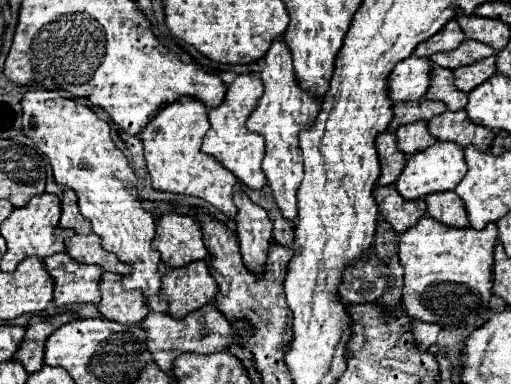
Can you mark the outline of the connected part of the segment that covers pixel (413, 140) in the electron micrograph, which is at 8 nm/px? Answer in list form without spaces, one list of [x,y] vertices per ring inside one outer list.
[[[423,121],[401,125],[395,131],[395,135],[397,135],[397,147],[403,149],[403,153],[407,153],[407,155],[427,149],[429,145],[433,145],[437,141],[433,135],[429,135],[427,123],[423,123]]]

